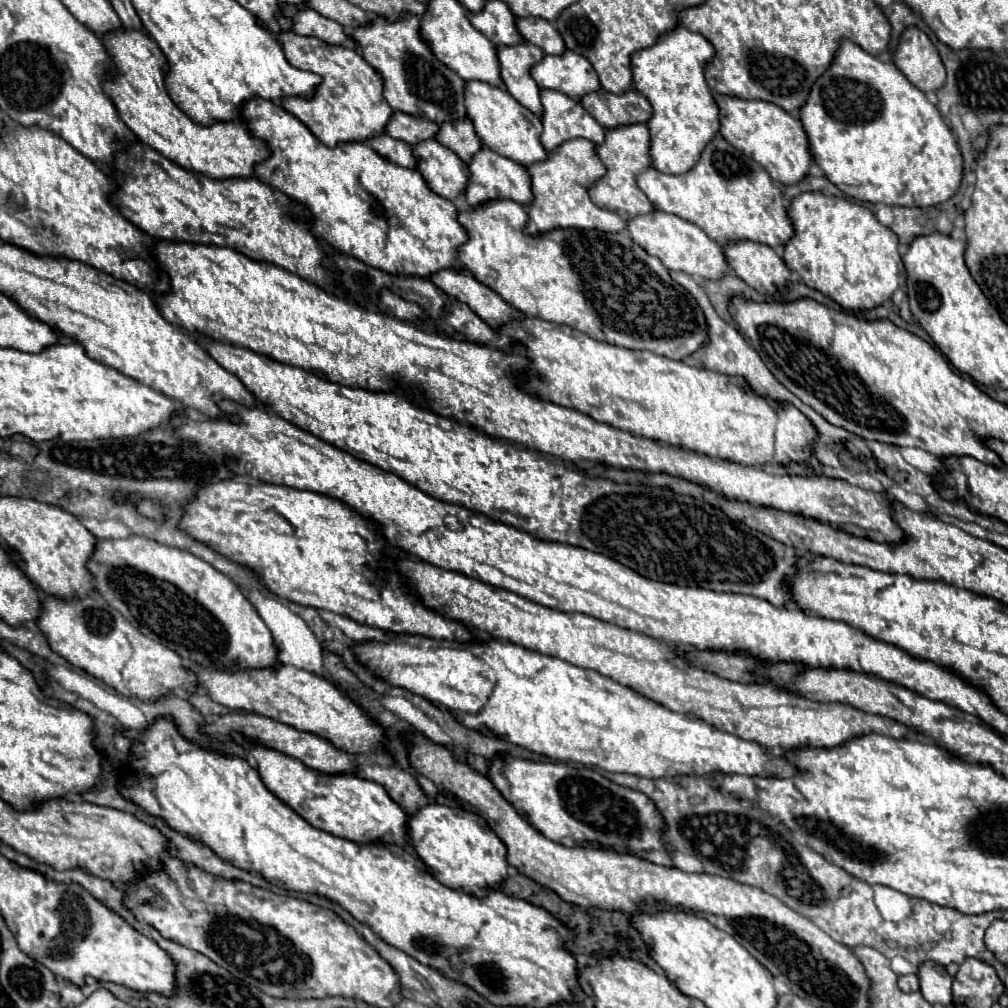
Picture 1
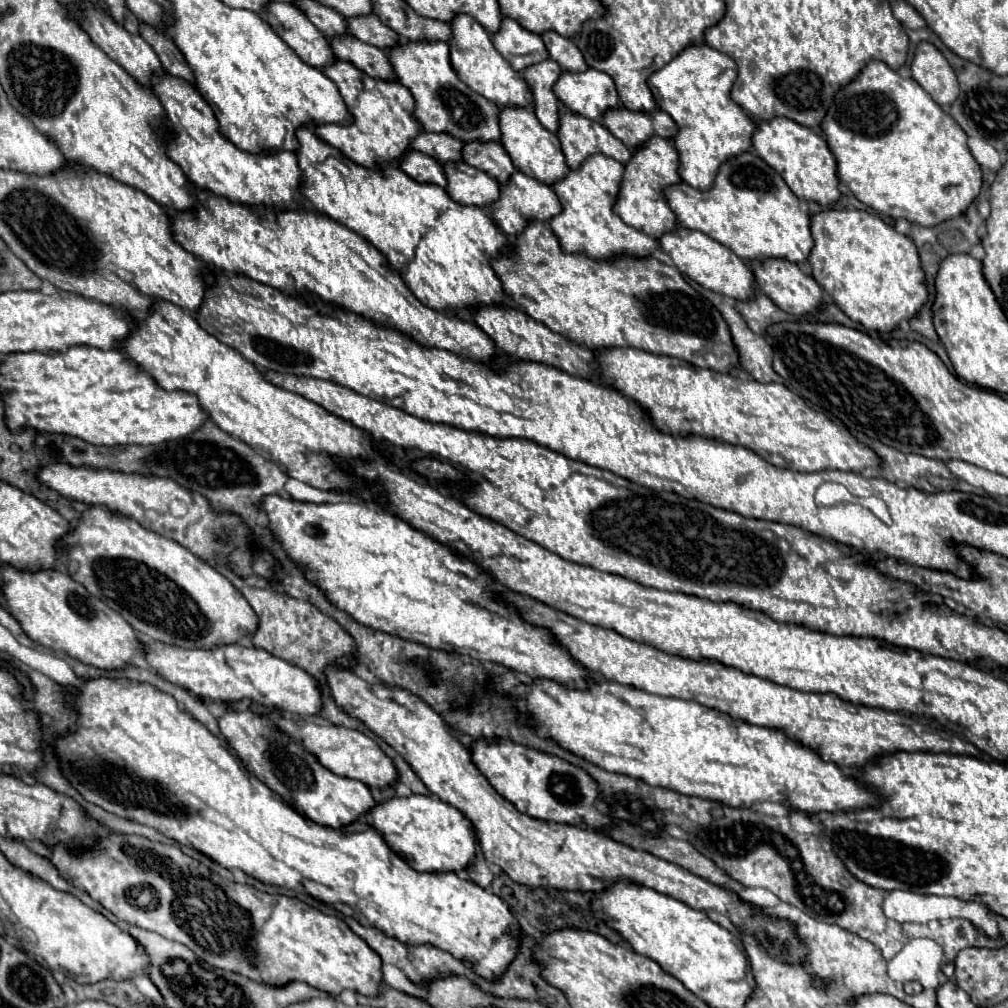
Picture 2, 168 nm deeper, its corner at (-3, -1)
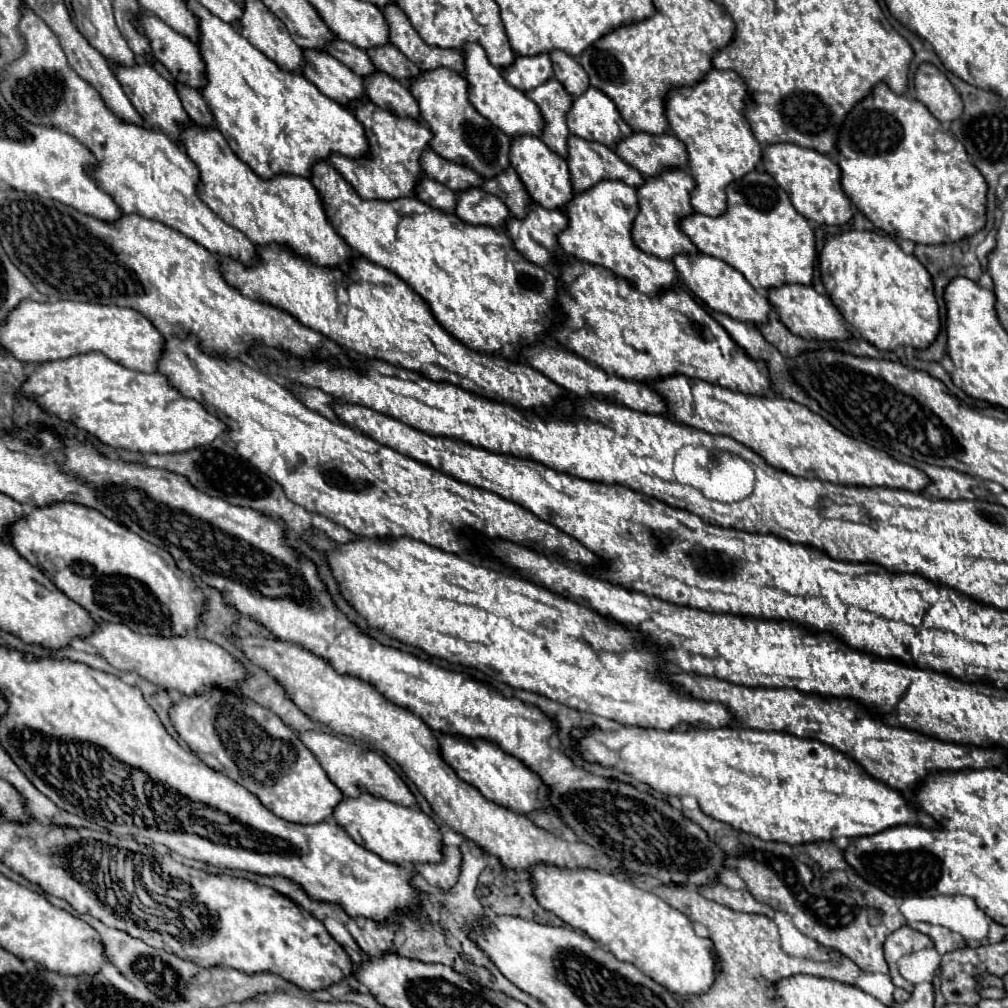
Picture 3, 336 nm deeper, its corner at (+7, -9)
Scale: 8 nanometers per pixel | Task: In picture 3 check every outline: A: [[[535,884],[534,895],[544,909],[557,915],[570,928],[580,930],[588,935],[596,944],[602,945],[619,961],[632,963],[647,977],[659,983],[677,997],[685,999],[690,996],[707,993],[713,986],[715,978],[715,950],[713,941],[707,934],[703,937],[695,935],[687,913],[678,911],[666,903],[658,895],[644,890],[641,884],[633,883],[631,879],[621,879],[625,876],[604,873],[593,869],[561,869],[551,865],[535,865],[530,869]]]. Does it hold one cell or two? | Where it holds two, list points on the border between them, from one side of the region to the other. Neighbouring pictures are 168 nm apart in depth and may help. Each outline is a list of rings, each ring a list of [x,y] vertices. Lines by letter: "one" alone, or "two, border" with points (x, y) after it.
A: one

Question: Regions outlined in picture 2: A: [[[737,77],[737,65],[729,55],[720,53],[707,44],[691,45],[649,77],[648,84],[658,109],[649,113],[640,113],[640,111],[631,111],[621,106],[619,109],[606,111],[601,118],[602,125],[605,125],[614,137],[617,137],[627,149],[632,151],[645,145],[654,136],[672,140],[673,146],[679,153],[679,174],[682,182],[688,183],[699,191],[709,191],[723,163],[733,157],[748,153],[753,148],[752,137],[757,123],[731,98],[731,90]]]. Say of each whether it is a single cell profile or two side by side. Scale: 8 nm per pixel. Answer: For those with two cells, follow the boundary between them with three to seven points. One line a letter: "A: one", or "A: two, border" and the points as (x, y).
A: two, border (658, 109), (664, 110), (678, 127), (672, 139)

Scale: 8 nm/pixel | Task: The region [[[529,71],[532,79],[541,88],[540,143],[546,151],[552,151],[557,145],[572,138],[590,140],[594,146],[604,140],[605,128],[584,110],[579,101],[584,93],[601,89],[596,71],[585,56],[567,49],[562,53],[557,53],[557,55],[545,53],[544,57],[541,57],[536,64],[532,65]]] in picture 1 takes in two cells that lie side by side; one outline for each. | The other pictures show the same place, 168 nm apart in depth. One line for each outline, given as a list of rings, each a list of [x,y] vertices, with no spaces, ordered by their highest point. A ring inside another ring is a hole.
[[[565,49],[557,55],[545,53],[529,71],[539,88],[556,89],[571,98],[580,99],[584,93],[601,89],[590,61],[573,50]]]
[[[544,88],[540,90],[540,103],[542,107],[541,116],[539,117],[541,121],[540,143],[546,151],[552,151],[557,145],[572,138],[590,140],[594,146],[604,140],[605,128],[584,110],[579,99],[566,96],[566,94],[558,92],[556,89]]]

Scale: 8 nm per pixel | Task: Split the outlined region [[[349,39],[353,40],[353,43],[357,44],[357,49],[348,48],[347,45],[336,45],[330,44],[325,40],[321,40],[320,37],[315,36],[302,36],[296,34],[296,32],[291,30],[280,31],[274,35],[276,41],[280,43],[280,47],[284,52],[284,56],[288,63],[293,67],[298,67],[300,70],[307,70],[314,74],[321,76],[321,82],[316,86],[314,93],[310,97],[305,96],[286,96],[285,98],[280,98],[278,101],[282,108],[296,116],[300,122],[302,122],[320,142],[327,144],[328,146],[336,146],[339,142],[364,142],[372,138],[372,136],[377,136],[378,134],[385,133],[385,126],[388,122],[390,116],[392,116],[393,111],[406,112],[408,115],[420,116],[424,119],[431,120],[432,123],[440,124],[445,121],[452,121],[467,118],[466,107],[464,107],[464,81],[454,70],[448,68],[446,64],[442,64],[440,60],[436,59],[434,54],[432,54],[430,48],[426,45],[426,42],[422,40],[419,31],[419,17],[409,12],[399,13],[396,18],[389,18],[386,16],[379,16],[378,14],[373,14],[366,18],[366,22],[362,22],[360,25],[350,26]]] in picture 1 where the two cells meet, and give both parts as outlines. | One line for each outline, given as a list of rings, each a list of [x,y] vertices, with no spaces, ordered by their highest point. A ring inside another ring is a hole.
[[[409,12],[396,18],[373,14],[360,25],[350,26],[349,39],[357,44],[362,58],[381,79],[385,101],[393,111],[406,112],[440,124],[467,118],[464,81],[432,54],[419,31],[419,17]]]
[[[291,30],[280,31],[273,34],[276,41],[284,52],[288,63],[300,70],[307,70],[321,76],[321,82],[316,86],[314,93],[310,97],[305,96],[286,96],[278,101],[282,108],[296,116],[320,142],[328,146],[336,146],[339,142],[364,142],[385,133],[385,126],[388,119],[393,114],[392,107],[385,101],[382,91],[381,79],[377,72],[369,67],[368,62],[362,58],[358,49],[348,48],[347,45],[330,44],[320,37],[302,36]]]

